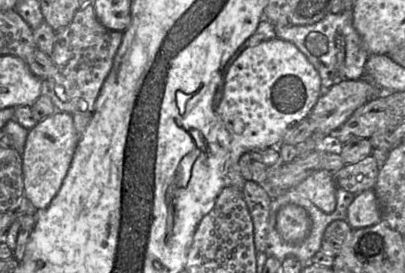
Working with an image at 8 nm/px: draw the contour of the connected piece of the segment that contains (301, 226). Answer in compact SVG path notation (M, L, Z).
M287 204L277 213L276 229L284 241L297 245L309 236L311 219L303 207Z

